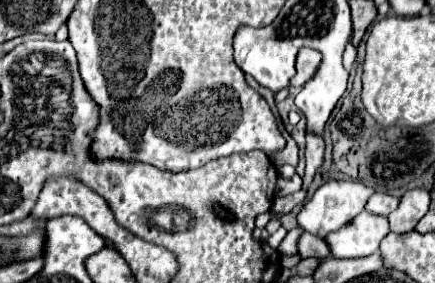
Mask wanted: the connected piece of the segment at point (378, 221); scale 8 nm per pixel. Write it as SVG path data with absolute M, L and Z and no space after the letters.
M362 211L348 225L330 233L326 241L330 245L332 255L338 259L368 257L370 253L378 251L380 241L388 233L390 233L390 227L386 217Z

